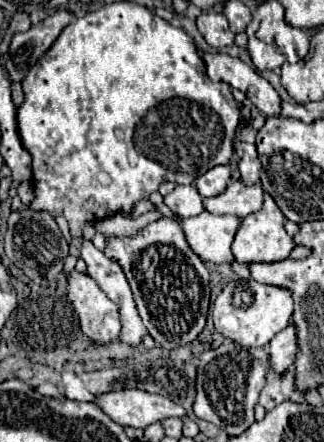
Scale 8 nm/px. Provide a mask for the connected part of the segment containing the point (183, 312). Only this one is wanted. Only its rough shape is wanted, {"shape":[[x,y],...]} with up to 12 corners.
{"shape":[[179,221],[107,237],[139,317],[171,351],[199,337],[209,271]]}

